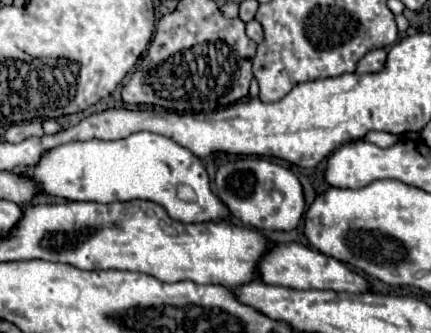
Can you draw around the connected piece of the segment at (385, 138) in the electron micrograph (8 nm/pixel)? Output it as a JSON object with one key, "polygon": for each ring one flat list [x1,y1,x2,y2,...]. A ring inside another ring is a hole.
{"polygon":[[372,130,372,132,368,132,368,134,364,136,364,140,366,140,366,142,372,142,372,144,376,144,376,146,380,146,380,148,388,148,388,146,396,144,400,138,398,138,398,136,392,136,390,132,376,132,376,130]]}

